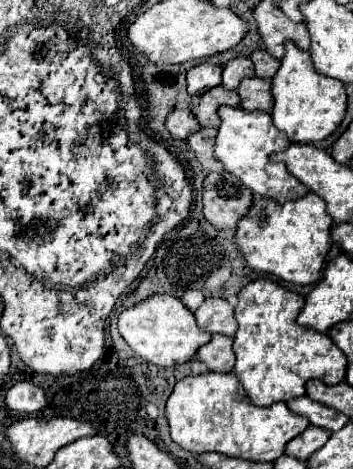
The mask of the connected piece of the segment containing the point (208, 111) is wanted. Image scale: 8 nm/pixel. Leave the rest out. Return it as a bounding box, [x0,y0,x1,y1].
[194,85,240,127]

